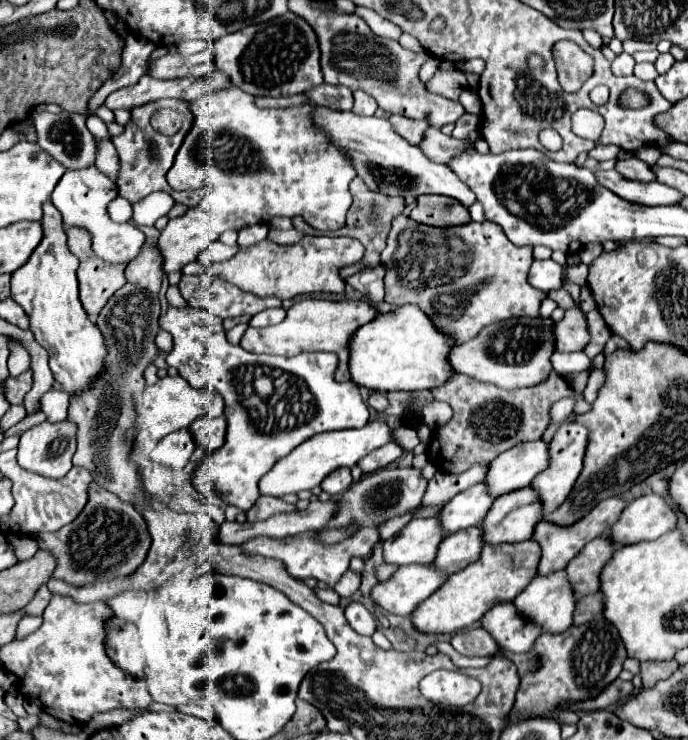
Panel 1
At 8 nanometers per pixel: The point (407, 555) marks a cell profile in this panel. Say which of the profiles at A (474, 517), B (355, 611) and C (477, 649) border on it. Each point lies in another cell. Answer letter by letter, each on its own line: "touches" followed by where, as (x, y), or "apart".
A: touches (439, 526)
B: apart
C: apart

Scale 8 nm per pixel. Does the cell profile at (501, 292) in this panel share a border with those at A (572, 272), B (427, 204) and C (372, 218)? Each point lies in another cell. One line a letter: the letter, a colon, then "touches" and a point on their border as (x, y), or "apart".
A: apart
B: touches (435, 226)
C: touches (387, 236)

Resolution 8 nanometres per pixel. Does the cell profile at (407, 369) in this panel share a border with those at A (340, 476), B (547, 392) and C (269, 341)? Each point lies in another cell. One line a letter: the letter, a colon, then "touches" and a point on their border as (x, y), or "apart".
A: apart
B: touches (442, 383)
C: touches (347, 342)

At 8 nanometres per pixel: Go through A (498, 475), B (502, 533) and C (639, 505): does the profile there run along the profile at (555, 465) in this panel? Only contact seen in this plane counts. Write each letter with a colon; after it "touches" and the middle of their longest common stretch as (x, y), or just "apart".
A: touches (542, 469)
B: touches (538, 498)
C: apart

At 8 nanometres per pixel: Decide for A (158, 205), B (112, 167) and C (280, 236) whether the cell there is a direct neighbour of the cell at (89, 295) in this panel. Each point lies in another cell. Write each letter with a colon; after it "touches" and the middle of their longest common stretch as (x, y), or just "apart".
A: apart
B: apart
C: apart

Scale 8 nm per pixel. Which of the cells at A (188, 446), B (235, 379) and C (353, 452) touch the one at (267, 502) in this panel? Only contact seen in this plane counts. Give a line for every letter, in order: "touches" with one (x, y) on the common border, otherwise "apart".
A: apart
B: touches (254, 503)
C: touches (272, 496)

